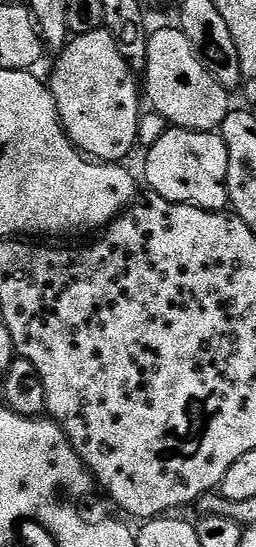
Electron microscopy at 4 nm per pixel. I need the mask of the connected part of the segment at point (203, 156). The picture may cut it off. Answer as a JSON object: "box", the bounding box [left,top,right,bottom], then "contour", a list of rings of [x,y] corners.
{"box":[145,126,230,212],"contour":[[[170,126],[164,138],[153,144],[145,155],[146,180],[153,195],[163,196],[168,202],[191,204],[209,212],[223,211],[229,205],[230,195],[226,189],[228,150],[221,135]]]}

